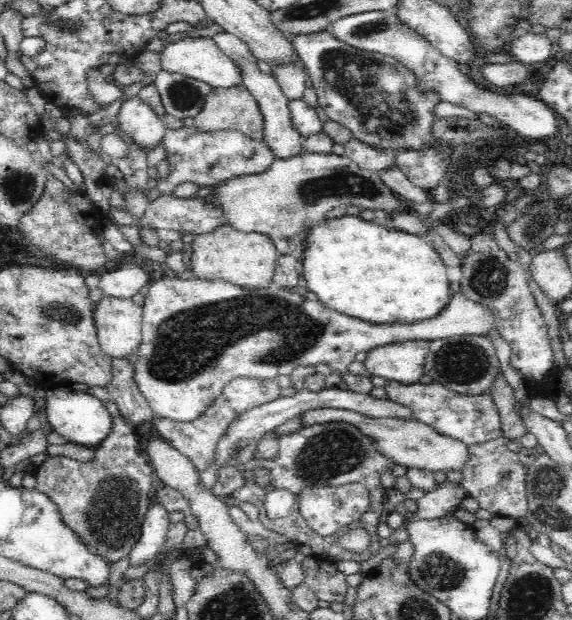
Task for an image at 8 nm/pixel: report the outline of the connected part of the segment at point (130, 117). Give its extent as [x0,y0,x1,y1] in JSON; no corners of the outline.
[117,97,166,151]

